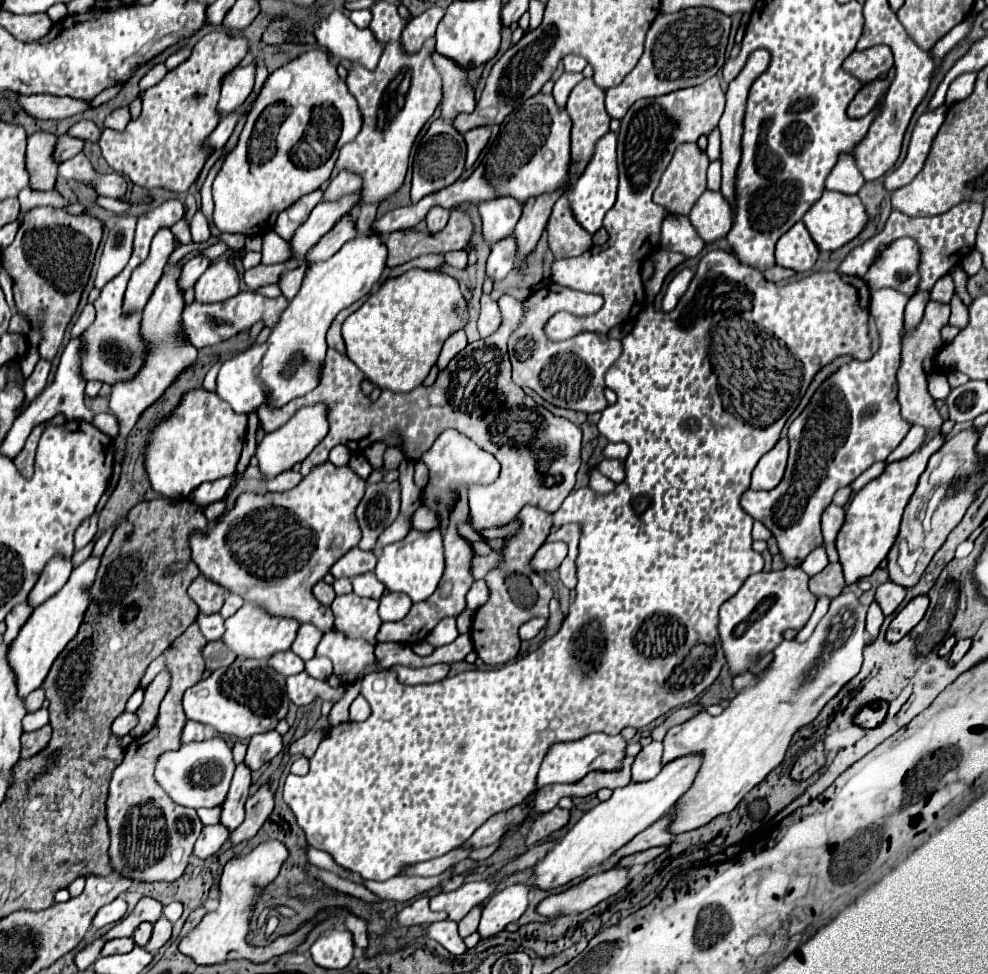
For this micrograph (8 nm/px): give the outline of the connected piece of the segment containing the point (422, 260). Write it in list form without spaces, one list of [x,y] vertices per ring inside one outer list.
[[[420,255],[420,257],[416,257],[416,259],[412,259],[412,261],[408,261],[408,263],[400,265],[400,267],[396,267],[396,269],[392,269],[390,277],[396,277],[396,275],[400,275],[402,271],[408,271],[408,269],[412,269],[412,267],[438,269],[438,267],[442,265],[442,261],[444,261],[444,255]]]

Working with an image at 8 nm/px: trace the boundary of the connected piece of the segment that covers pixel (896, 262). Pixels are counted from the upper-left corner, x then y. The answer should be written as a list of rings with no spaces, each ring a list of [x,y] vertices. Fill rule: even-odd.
[[[900,237],[884,247],[862,279],[872,293],[882,287],[892,287],[912,295],[918,285],[918,245],[914,239]]]

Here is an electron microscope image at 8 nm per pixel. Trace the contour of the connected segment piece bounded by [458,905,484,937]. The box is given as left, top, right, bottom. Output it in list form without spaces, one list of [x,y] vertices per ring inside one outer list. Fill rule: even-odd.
[[[476,905],[476,907],[472,907],[470,913],[458,923],[458,933],[460,933],[460,937],[468,937],[468,935],[472,935],[472,933],[478,929],[482,909],[484,909],[484,905]]]

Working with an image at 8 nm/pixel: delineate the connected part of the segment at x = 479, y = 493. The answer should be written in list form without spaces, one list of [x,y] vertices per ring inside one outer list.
[[[502,295],[498,299],[500,311],[502,311],[502,323],[500,327],[486,339],[478,339],[474,343],[468,343],[466,349],[462,349],[450,363],[446,369],[442,369],[438,373],[438,379],[432,387],[442,387],[446,389],[446,397],[448,403],[442,407],[432,407],[428,403],[428,391],[432,387],[420,385],[410,393],[392,393],[388,389],[382,389],[380,399],[376,403],[370,403],[368,397],[360,391],[360,381],[364,379],[360,369],[344,355],[338,355],[338,351],[328,349],[326,359],[322,363],[320,369],[320,383],[314,391],[306,393],[304,397],[292,399],[290,403],[282,405],[282,407],[270,407],[270,405],[262,405],[258,411],[258,417],[266,429],[266,433],[270,433],[272,429],[282,427],[282,423],[286,423],[300,407],[308,407],[314,403],[324,403],[328,407],[328,423],[330,423],[330,431],[328,435],[316,445],[316,449],[306,457],[306,461],[302,461],[302,469],[300,473],[306,475],[314,465],[320,465],[328,459],[328,453],[334,445],[346,445],[348,441],[362,441],[362,439],[370,439],[370,443],[374,441],[384,441],[384,443],[392,443],[392,431],[398,431],[404,437],[404,445],[406,451],[410,455],[412,461],[420,459],[420,455],[432,447],[434,439],[444,431],[444,429],[458,429],[460,433],[468,435],[480,449],[492,453],[500,465],[500,477],[498,481],[486,485],[486,487],[470,487],[470,517],[472,517],[472,527],[476,531],[480,529],[492,529],[492,527],[502,527],[506,523],[510,523],[526,505],[534,505],[540,507],[548,513],[554,513],[562,501],[570,495],[570,491],[576,485],[576,471],[580,467],[580,441],[582,441],[582,431],[578,425],[574,425],[572,421],[564,419],[564,417],[556,417],[552,415],[548,409],[544,409],[542,405],[534,403],[532,397],[528,397],[510,377],[510,359],[508,359],[508,339],[510,335],[516,331],[516,327],[522,321],[524,315],[524,302],[510,297],[510,295]]]

